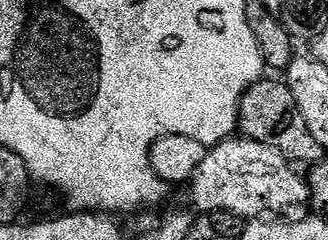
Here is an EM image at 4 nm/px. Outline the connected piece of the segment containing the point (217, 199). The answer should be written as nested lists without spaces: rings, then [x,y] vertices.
[[[233,136],[206,153],[203,164],[187,183],[189,198],[197,214],[231,212],[246,220],[268,215],[268,210],[289,210],[311,198],[308,181],[292,168],[290,159],[278,150],[250,138]]]

